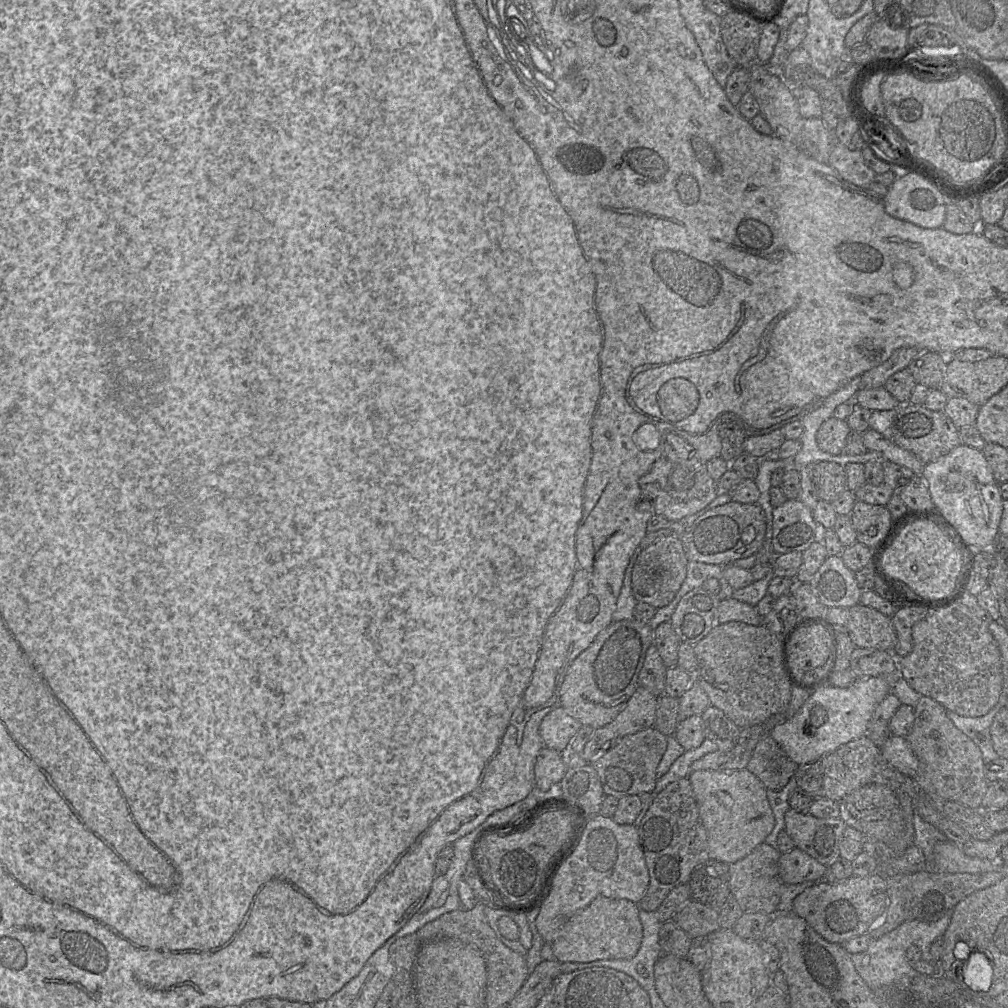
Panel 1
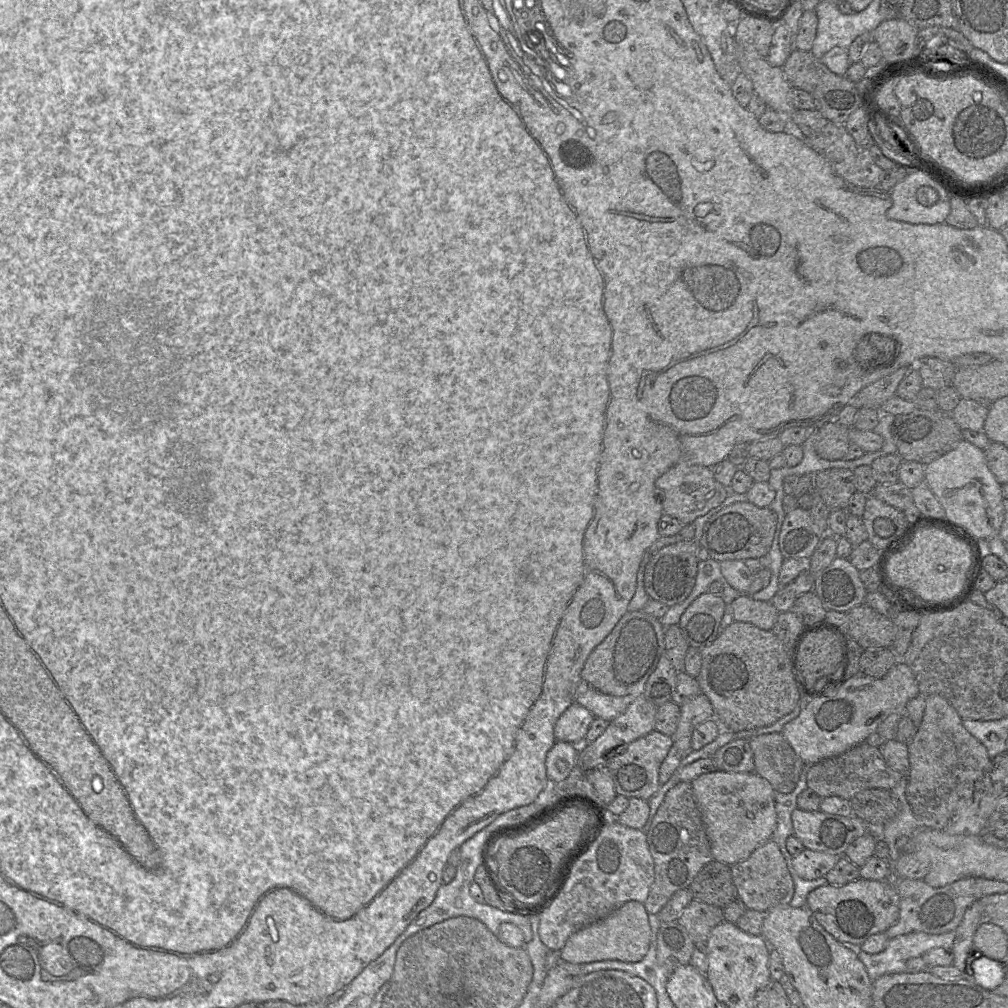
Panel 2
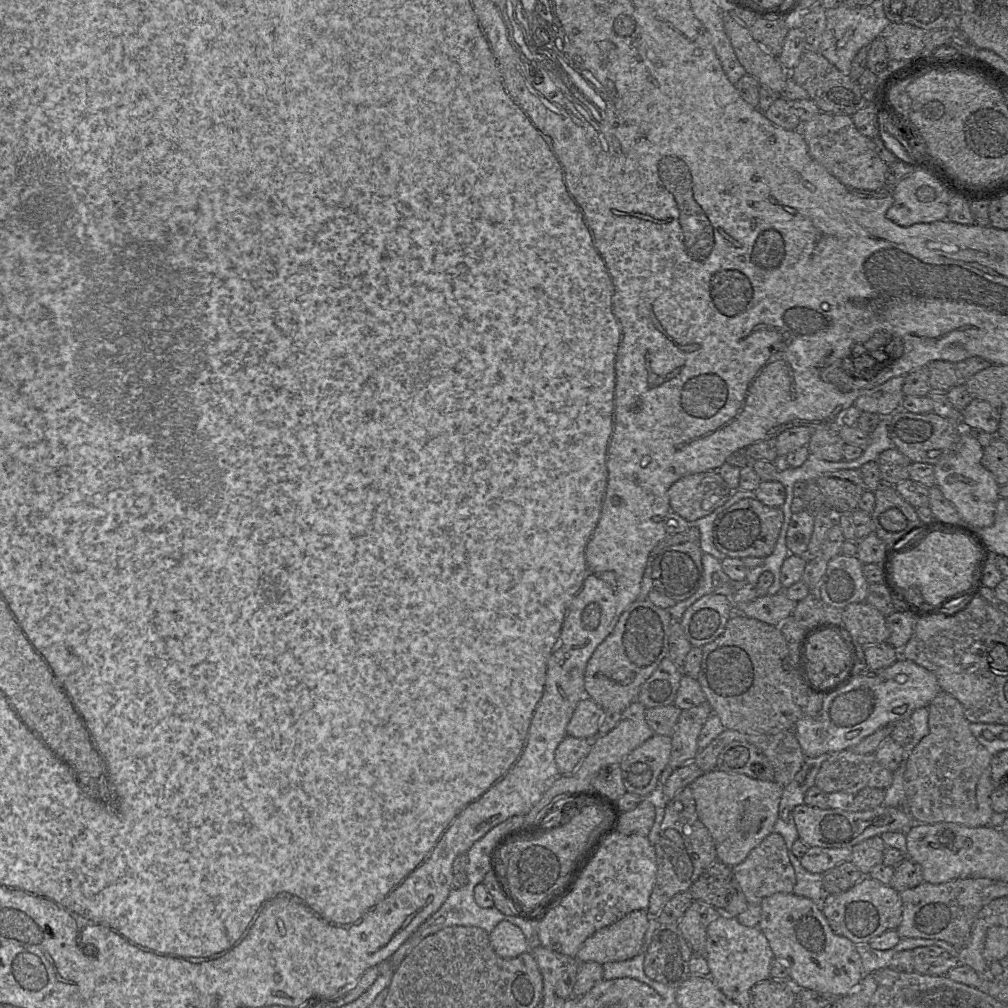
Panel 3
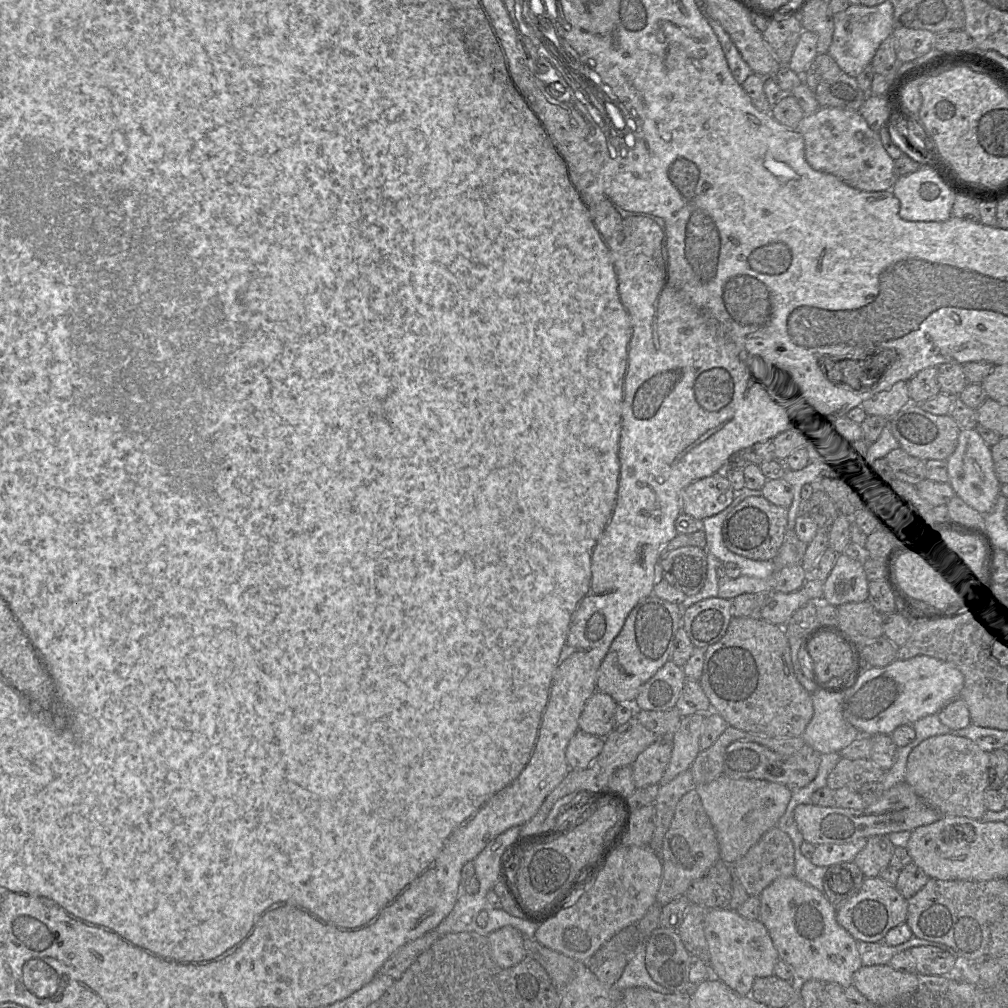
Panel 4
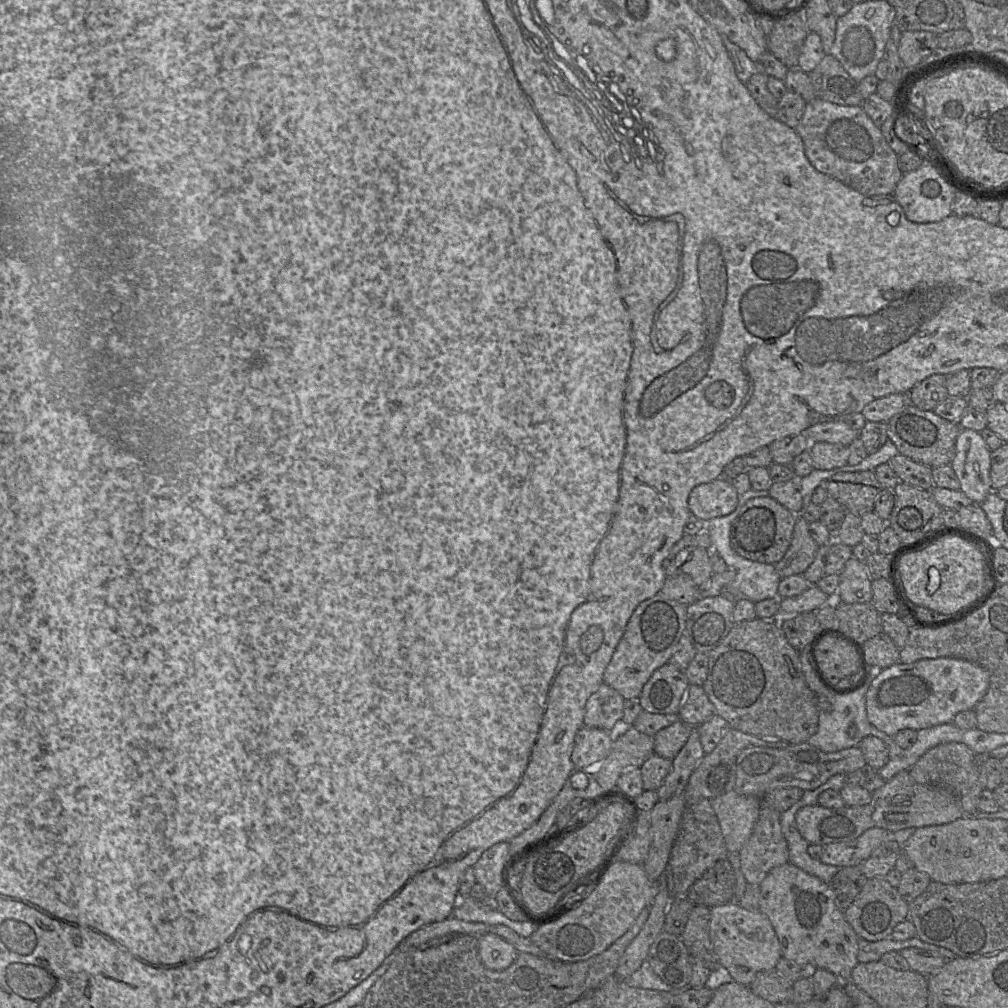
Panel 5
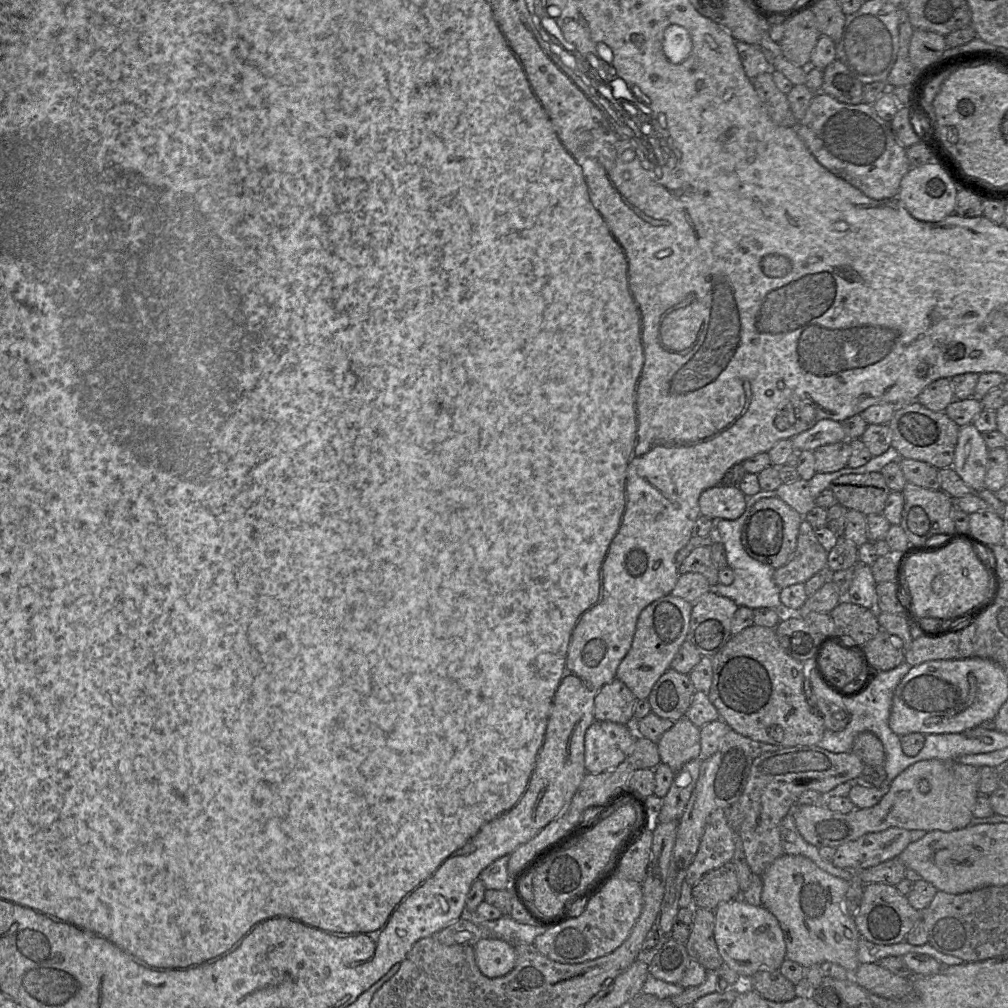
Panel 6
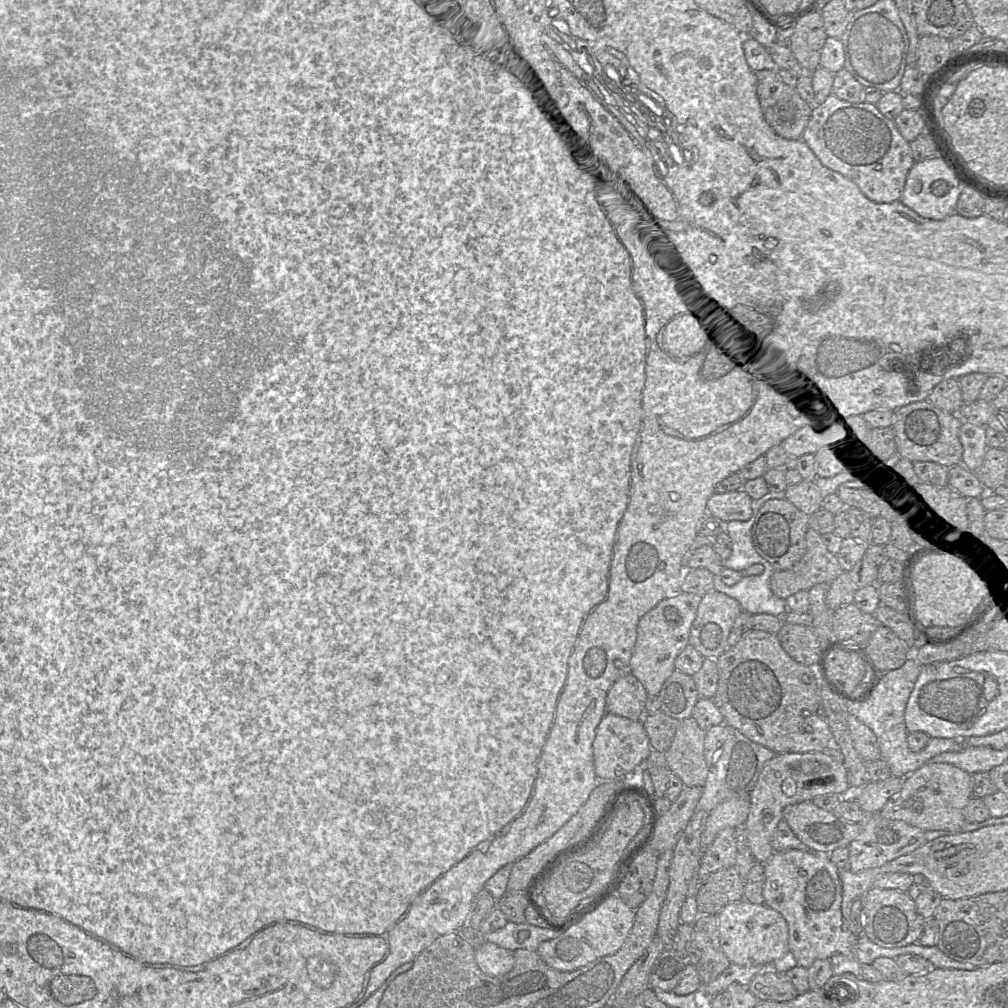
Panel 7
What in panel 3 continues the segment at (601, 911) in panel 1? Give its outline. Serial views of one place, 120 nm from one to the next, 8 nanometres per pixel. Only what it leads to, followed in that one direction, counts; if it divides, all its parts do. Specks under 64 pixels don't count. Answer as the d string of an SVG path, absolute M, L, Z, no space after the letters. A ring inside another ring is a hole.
M635 910L619 921L598 930L587 938L576 958L582 962L625 961L638 955L648 928L649 915L645 910Z

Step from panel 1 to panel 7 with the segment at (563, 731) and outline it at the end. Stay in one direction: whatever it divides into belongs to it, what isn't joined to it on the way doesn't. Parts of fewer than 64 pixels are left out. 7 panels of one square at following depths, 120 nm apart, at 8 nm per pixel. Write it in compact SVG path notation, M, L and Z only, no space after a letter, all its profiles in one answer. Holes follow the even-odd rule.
M628 673L618 679L606 695L606 713L641 720L645 715L648 693L643 684Z

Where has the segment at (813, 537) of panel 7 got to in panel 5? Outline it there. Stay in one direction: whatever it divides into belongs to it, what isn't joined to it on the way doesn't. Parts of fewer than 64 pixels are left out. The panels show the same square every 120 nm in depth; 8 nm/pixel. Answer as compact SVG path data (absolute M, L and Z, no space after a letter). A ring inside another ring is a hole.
M798 515L791 544L784 557L774 564L777 574L781 578L796 574L803 575L813 562L818 547L810 535L809 522Z

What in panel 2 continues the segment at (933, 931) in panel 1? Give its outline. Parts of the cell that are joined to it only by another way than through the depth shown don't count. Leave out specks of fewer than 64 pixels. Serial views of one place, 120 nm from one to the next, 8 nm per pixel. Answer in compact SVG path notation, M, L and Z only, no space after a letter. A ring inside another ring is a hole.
M955 931L943 934L928 934L925 932L910 932L892 939L889 939L885 949L876 954L869 954L861 950L860 946L842 943L845 947L852 950L863 963L869 978L874 981L882 975L906 972L906 962L910 958L921 957L933 948L952 948L955 939Z

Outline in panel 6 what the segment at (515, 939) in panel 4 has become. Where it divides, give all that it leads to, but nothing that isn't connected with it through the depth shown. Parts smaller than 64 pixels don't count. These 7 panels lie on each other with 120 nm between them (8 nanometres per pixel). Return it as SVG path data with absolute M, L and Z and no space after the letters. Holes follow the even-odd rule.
M484 938L474 945L475 962L488 978L502 977L515 965L515 946L498 938Z

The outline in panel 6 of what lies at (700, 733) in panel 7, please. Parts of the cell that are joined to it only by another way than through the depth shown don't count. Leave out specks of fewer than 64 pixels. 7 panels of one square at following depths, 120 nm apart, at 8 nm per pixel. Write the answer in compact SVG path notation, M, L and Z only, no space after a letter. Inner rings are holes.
M683 717L661 736L657 747L661 762L676 772L687 762L701 758L700 728Z

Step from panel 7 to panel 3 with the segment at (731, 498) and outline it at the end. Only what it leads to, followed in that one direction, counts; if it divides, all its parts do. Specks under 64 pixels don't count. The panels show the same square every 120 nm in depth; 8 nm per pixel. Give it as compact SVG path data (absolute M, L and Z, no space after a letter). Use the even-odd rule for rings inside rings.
M706 471L680 478L670 486L668 495L671 511L693 522L726 503L732 495L732 489L718 471Z

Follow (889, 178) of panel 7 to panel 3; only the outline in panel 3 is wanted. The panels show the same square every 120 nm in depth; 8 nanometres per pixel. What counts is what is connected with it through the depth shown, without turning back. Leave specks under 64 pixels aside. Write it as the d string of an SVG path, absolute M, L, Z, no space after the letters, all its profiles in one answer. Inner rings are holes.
M819 112L800 124L810 156L842 184L857 190L877 190L886 186L887 164L876 153L872 139L859 133L851 115Z

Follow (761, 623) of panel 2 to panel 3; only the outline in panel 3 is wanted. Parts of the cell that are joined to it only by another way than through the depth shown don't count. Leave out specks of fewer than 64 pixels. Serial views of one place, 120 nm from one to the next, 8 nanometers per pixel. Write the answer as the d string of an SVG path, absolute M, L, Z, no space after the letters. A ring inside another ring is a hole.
M782 590L774 595L757 597L743 608L742 614L773 626L780 626L792 616L797 603L789 599L785 590Z

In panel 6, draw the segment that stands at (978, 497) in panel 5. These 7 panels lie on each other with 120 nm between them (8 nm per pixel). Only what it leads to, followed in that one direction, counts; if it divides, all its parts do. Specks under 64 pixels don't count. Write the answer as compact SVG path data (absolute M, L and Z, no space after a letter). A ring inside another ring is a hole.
M971 423L960 427L952 467L973 491L984 488L989 448Z

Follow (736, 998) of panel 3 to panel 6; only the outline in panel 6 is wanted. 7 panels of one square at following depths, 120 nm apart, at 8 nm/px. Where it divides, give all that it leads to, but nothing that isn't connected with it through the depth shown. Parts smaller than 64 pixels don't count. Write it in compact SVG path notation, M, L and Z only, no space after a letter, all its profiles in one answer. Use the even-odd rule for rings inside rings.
M741 898L719 905L714 911L714 940L723 964L736 972L743 981L759 971L777 971L786 959L783 931L777 918L763 906L752 906Z

